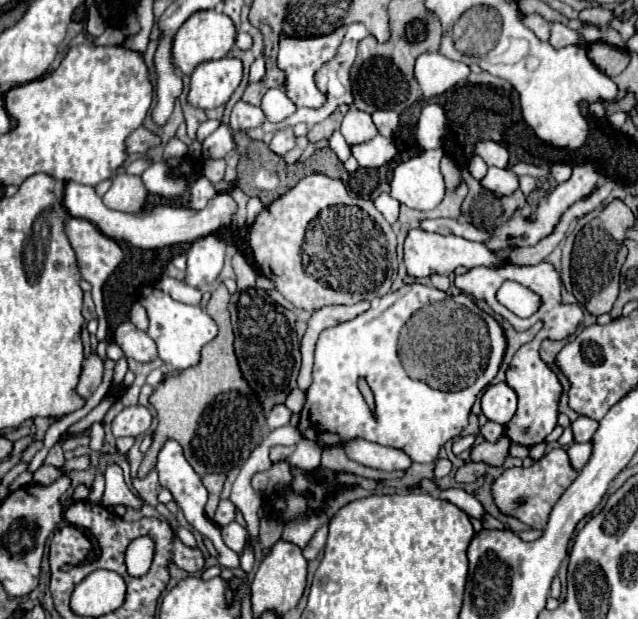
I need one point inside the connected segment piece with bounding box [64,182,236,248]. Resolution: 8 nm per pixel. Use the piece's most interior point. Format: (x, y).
(163, 226)

